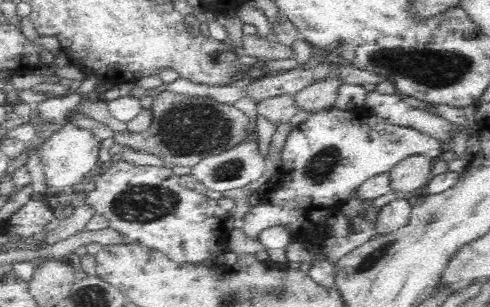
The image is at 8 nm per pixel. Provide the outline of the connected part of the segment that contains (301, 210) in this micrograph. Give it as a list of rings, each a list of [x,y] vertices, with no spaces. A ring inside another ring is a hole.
[[[336,106],[325,109],[309,116],[306,121],[291,129],[288,135],[276,185],[272,191],[265,191],[265,197],[256,205],[252,206],[243,217],[243,231],[253,239],[265,229],[270,227],[281,227],[285,229],[292,240],[304,246],[316,246],[323,254],[320,260],[308,270],[308,274],[316,282],[324,287],[334,287],[336,262],[348,255],[348,251],[354,249],[354,245],[348,245],[346,238],[332,235],[332,226],[328,224],[328,217],[340,214],[340,207],[346,203],[356,188],[368,179],[378,177],[389,172],[404,159],[421,155],[432,161],[440,157],[444,152],[442,139],[426,133],[424,130],[407,125],[394,124],[390,119],[382,118],[368,108],[355,108],[354,110],[341,110]]]

